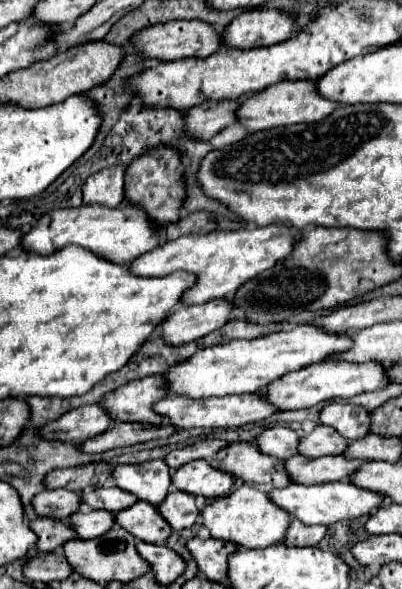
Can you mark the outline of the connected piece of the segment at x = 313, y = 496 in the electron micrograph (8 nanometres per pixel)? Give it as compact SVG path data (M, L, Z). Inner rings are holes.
M334 481L334 483L320 483L320 485L290 483L282 489L270 489L268 497L274 505L288 511L294 519L302 521L304 525L332 525L342 519L356 519L360 515L370 513L384 501L382 495L372 495L372 491L364 491L352 485L350 481Z

